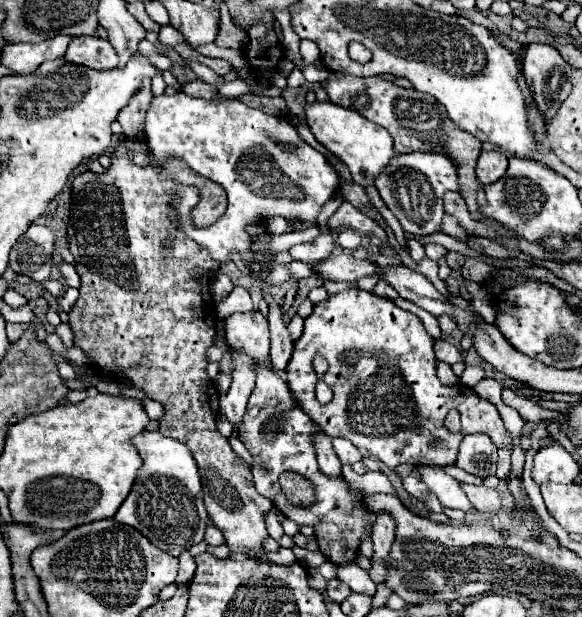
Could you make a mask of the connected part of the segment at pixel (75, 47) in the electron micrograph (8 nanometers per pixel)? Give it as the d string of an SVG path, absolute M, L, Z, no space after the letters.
M75 36L63 58L95 70L109 70L117 66L115 48L109 44L109 40L97 36Z

